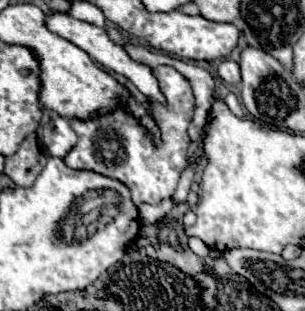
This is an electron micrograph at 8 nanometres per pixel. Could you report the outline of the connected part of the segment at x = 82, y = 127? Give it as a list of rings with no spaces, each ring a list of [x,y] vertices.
[[[167,65],[155,67],[153,75],[157,75],[161,83],[161,93],[165,95],[165,103],[147,101],[145,107],[149,107],[149,115],[159,127],[159,133],[161,133],[159,143],[153,141],[149,129],[143,127],[139,119],[135,119],[123,107],[123,103],[119,103],[107,115],[97,115],[85,121],[69,119],[75,133],[79,135],[79,143],[67,153],[65,165],[71,169],[97,171],[101,175],[107,175],[111,179],[125,183],[131,191],[131,199],[135,205],[141,205],[141,203],[155,205],[155,203],[161,203],[163,199],[169,199],[189,161],[187,149],[191,139],[187,129],[195,111],[195,97],[193,97],[191,85],[179,71]]]

